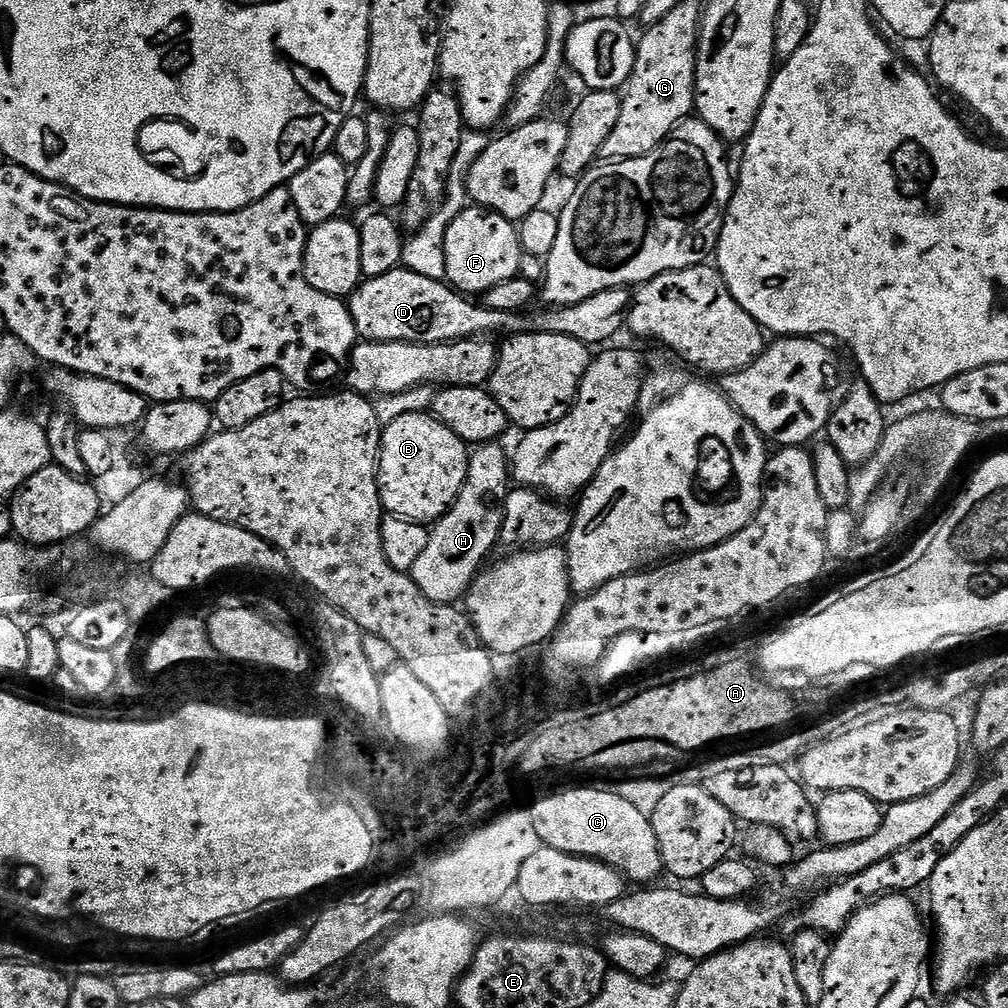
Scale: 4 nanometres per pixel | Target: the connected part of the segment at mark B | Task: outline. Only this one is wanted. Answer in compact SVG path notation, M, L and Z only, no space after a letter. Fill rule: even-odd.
M423 412L407 413L398 417L383 429L380 437L380 462L378 479L380 481L380 503L385 513L404 516L407 520L435 522L448 511L462 490L462 482L468 473L469 445L446 426L442 426L436 417Z

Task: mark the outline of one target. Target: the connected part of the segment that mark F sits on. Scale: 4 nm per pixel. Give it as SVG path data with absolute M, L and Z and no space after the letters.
M479 206L465 207L446 230L446 280L457 292L468 298L480 298L494 286L520 275L520 234L517 225L502 214Z

